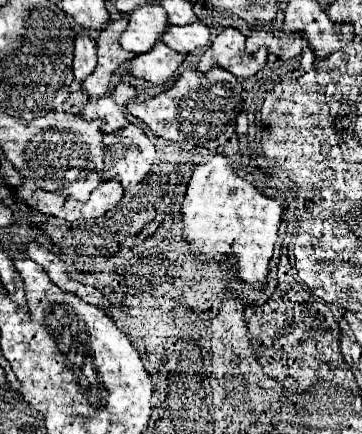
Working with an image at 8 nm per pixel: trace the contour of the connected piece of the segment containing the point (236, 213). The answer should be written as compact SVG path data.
M215 154L207 164L195 166L189 180L183 200L183 230L185 238L193 244L193 254L201 262L235 258L239 278L245 282L263 282L277 242L281 212L283 202L259 192L251 182L237 176L227 156Z

